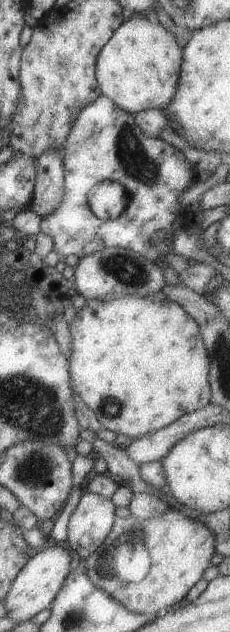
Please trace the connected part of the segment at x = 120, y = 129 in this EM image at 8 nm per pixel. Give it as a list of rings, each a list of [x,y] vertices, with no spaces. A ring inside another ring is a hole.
[[[100,96],[96,101],[88,104],[74,119],[70,125],[70,133],[64,141],[64,151],[61,155],[63,165],[63,196],[60,205],[54,209],[54,213],[48,213],[40,218],[39,231],[52,237],[53,250],[58,255],[90,255],[102,248],[119,247],[126,248],[140,254],[148,261],[154,263],[157,259],[165,262],[165,255],[172,253],[172,233],[184,228],[184,207],[178,202],[179,195],[195,181],[193,163],[189,162],[182,151],[169,145],[158,137],[148,137],[138,129],[132,114],[122,111],[114,105],[106,96]],[[102,180],[116,181],[124,187],[128,193],[128,207],[120,213],[116,219],[98,219],[87,206],[87,197],[93,188]],[[156,231],[165,231],[166,235],[160,243],[150,243],[150,237]]]

